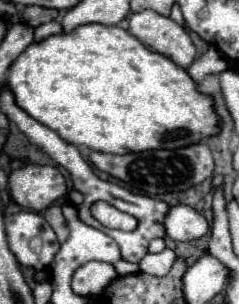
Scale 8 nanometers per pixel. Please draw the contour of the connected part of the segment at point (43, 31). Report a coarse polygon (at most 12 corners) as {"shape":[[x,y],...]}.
{"shape":[[50,21],[36,27],[34,39],[42,41],[60,33],[62,25]]}

